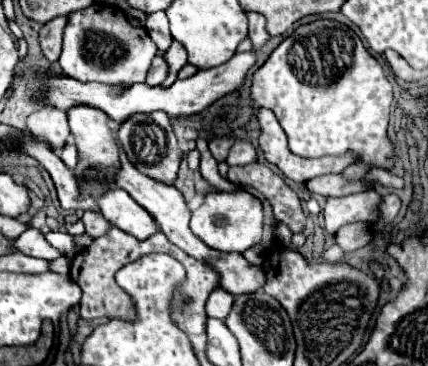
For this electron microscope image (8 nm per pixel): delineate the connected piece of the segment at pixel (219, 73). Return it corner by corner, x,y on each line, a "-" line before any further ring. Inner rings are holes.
252,50
250,52
236,52
236,56
230,62
222,64
220,68
202,70
202,72
196,72
192,78
176,80
170,88
162,88
162,86
152,88
152,86
146,86
146,84
134,84
128,90
120,90
120,88
112,88
112,86
106,86
106,84
98,84
98,82
86,82
84,84
84,82
78,82
78,80
68,78
64,74
48,76
44,80
46,90
36,100
42,102
42,104
60,108
60,110
68,110
68,108
78,106
78,104
88,104
88,106
100,108
102,112
106,112
118,124
124,122
128,116
132,116
136,112
150,114
150,112
162,110
170,118
194,116
194,114
200,114
202,110
206,110
218,98
222,98
222,96
226,96
230,92
236,92
244,84
248,70
256,64
256,58
258,58
256,52
252,52

